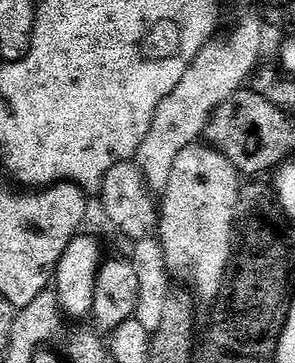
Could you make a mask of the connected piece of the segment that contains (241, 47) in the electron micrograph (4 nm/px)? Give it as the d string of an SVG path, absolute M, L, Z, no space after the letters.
M244 16L232 28L232 33L225 40L213 39L190 62L186 74L182 74L182 82L162 98L154 120L150 122L150 134L138 146L134 163L152 190L162 190L170 178L170 170L174 170L174 158L182 154L203 137L208 118L226 98L241 91L244 84L249 83L261 63L260 51L264 48L264 28L256 16Z

